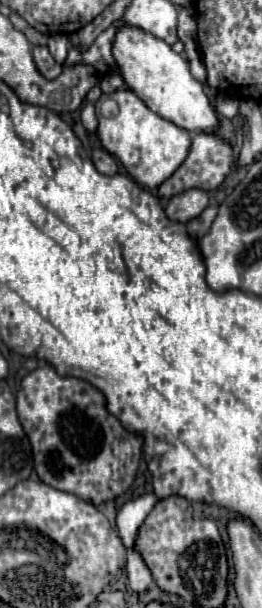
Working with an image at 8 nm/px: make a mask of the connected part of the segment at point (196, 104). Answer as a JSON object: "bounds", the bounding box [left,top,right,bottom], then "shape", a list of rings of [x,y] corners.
{"bounds":[112,24,216,130],"shape":[[[122,24],[112,40],[112,56],[118,64],[118,70],[124,78],[124,82],[130,86],[130,90],[144,98],[146,106],[160,114],[162,118],[168,118],[170,122],[176,122],[176,126],[184,130],[216,130],[216,110],[210,104],[208,96],[204,94],[204,88],[200,82],[196,82],[190,74],[188,62],[176,54],[164,40],[136,28],[130,24]]]}

